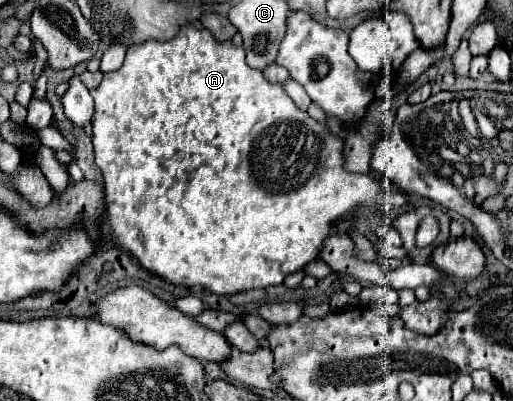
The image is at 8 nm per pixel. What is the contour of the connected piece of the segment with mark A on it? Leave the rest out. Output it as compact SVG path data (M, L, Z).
M187 25L169 41L149 39L127 49L127 57L121 69L105 73L103 81L91 89L95 101L93 121L93 145L95 163L105 177L105 201L107 201L107 227L115 233L115 241L123 245L137 261L151 273L175 283L175 285L201 285L217 295L233 295L239 291L279 285L289 273L303 269L309 261L317 259L321 243L331 233L349 233L359 215L367 215L367 175L349 173L343 169L343 141L329 133L327 127L311 119L305 111L297 109L291 97L281 85L269 83L259 69L253 69L245 61L245 49L235 47L231 41L217 41L207 29L195 29Z

